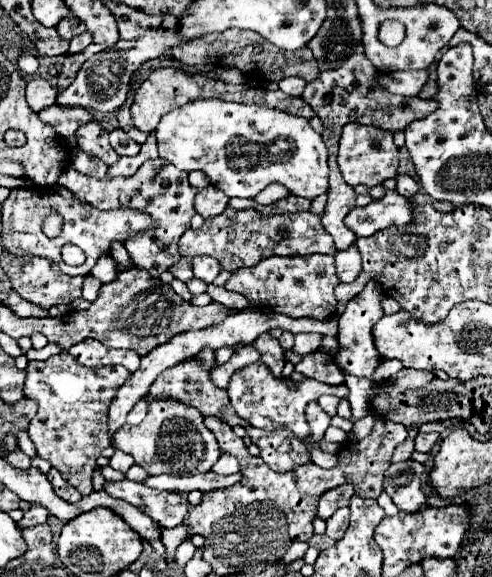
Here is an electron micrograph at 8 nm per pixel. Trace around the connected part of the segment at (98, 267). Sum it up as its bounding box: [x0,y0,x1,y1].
[91,254,117,284]

